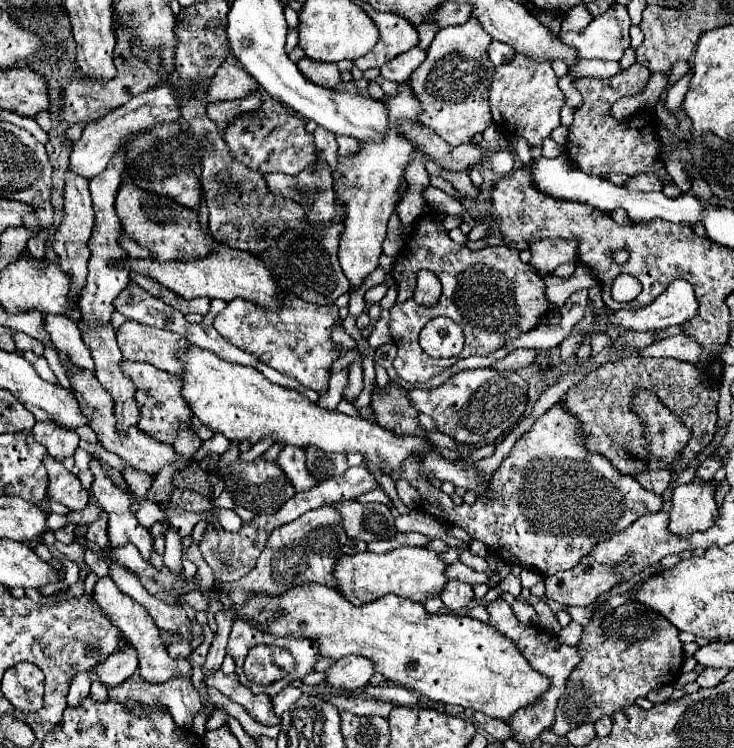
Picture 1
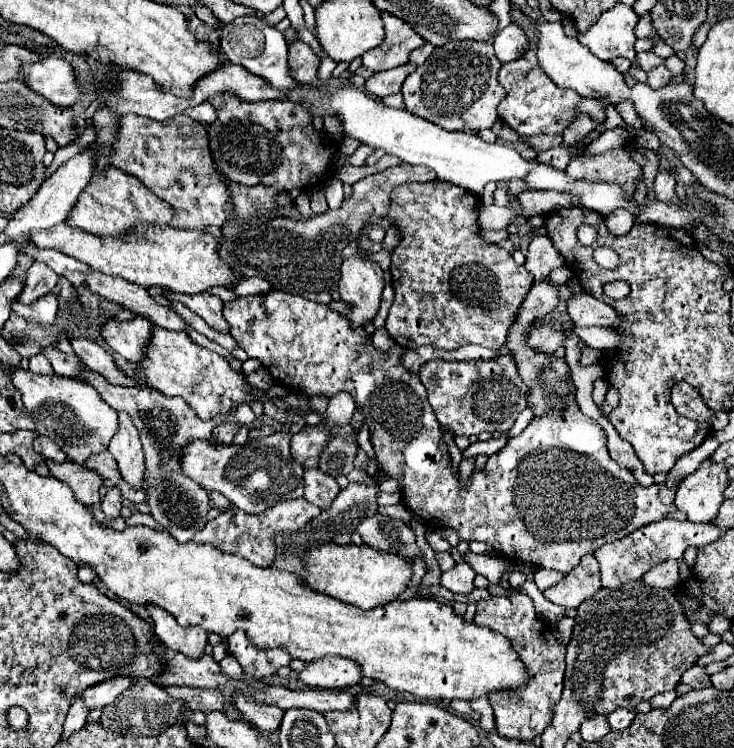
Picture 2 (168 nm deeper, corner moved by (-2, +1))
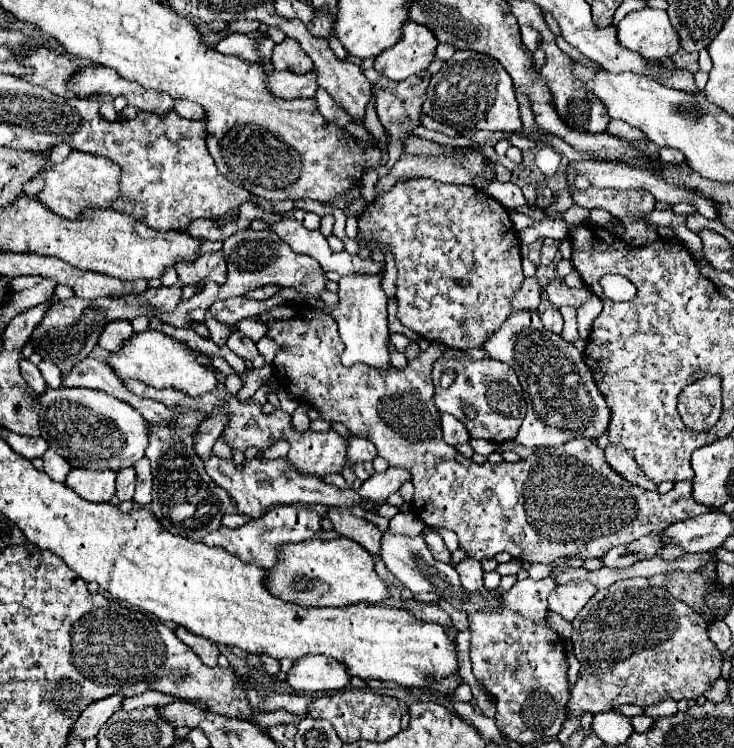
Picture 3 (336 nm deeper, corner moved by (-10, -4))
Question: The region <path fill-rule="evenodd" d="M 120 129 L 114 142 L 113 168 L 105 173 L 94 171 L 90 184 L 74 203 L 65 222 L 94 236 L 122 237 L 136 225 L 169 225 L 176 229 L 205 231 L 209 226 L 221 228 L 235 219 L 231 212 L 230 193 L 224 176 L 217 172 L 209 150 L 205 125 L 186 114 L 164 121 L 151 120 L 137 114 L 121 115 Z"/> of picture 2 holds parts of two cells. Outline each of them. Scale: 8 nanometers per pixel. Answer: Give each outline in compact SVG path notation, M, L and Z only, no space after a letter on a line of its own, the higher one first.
M126 114L121 115L119 122L120 129L114 142L114 157L111 158L113 167L138 178L155 196L174 208L175 215L169 226L183 230L205 231L209 226L221 228L235 219L234 213L231 212L230 193L224 183L224 176L217 172L213 165L205 125L186 114L178 114L164 121Z
M113 167L105 173L94 171L90 184L74 203L65 222L94 236L122 237L134 231L139 223L169 225L174 215L174 208L155 196L142 181Z

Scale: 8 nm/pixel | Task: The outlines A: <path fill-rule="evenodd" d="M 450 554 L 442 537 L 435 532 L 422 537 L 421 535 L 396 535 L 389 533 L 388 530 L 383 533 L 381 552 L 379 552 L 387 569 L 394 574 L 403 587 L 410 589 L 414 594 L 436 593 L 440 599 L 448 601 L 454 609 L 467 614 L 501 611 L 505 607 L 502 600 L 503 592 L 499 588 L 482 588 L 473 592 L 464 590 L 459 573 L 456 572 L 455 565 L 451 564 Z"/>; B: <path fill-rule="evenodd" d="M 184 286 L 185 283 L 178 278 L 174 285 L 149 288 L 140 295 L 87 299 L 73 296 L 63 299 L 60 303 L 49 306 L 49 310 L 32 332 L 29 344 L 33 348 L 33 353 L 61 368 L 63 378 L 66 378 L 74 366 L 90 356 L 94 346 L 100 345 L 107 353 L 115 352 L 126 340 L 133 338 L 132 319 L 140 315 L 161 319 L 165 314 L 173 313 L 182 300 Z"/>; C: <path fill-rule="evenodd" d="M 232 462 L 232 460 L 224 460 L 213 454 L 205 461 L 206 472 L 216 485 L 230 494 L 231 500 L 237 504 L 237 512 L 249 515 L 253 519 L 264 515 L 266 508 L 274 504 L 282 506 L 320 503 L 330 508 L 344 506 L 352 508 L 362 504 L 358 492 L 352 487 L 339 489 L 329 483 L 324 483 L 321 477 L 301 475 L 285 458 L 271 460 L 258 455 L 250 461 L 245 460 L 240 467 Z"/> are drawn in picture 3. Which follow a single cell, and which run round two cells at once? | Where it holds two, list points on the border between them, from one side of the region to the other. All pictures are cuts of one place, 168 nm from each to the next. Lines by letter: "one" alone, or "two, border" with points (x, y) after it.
A: two, border (423, 537), (429, 552), (438, 560), (450, 564)
B: two, border (130, 321), (126, 318), (116, 318), (108, 321), (98, 335), (97, 344)
C: one

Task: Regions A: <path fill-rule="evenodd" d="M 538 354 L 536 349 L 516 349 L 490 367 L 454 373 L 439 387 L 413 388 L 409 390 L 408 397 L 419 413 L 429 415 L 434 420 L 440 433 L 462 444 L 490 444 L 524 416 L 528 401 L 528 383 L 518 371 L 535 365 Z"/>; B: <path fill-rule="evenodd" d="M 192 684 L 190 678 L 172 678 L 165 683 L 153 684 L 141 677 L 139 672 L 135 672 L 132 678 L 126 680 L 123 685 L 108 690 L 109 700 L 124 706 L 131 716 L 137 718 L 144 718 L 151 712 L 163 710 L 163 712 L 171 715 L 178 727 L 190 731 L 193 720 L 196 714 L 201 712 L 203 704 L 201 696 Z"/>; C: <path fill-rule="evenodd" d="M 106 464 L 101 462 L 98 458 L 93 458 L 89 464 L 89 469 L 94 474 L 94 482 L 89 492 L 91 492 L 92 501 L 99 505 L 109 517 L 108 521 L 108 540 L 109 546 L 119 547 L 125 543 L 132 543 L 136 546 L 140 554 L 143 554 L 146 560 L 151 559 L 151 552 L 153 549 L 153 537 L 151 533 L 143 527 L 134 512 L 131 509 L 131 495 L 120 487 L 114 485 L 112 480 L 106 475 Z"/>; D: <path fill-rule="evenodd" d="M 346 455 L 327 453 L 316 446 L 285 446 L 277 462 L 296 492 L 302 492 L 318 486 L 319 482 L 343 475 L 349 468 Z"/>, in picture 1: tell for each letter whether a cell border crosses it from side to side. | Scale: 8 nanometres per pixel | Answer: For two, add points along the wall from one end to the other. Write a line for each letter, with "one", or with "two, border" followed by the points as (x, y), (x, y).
A: two, border (491, 366), (500, 370), (513, 369), (517, 372)
B: one
C: one
D: two, border (305, 448), (304, 454), (307, 470), (319, 481)

